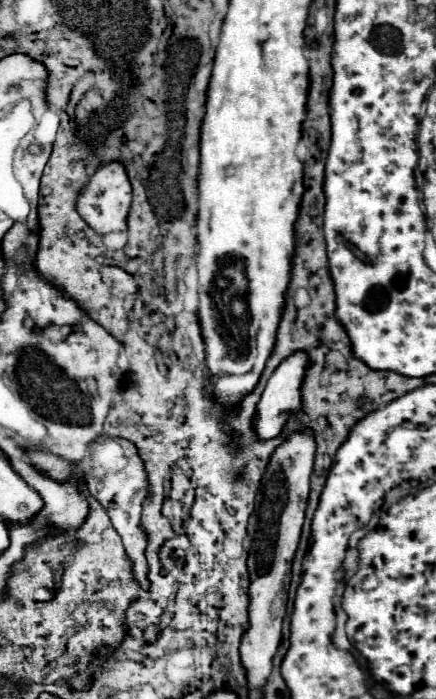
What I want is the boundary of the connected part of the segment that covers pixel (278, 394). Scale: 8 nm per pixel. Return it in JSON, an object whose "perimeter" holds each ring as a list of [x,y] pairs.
{"perimeter":[[[294,353],[286,361],[282,361],[278,365],[278,369],[272,373],[260,401],[256,403],[256,417],[252,421],[252,429],[256,431],[260,441],[276,437],[282,431],[282,427],[284,427],[286,419],[290,417],[290,413],[296,413],[300,409],[300,399],[302,399],[300,387],[302,387],[304,371],[306,371],[308,365],[310,365],[310,361],[308,361],[306,353]]]}

